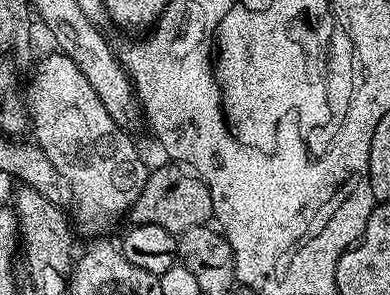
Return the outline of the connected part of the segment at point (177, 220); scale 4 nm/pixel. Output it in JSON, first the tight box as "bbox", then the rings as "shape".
{"bbox":[130,162,212,234],"shape":[[[164,162],[161,168],[149,171],[146,186],[142,186],[142,194],[138,194],[130,213],[133,225],[153,224],[177,234],[207,225],[212,219],[210,190],[195,171],[175,162]]]}

